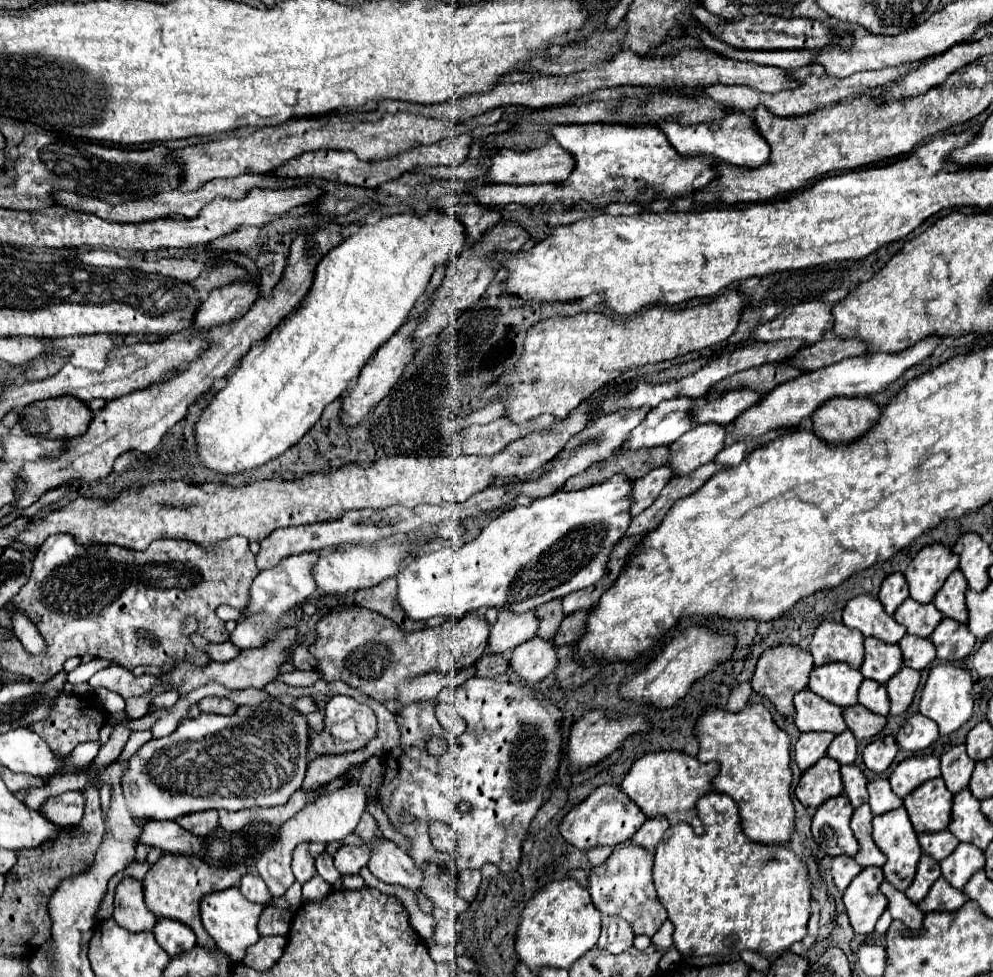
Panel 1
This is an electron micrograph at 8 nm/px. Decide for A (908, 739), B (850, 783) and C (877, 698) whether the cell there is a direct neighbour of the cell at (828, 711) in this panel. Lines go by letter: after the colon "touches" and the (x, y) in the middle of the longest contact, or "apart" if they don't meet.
A: apart
B: apart
C: apart

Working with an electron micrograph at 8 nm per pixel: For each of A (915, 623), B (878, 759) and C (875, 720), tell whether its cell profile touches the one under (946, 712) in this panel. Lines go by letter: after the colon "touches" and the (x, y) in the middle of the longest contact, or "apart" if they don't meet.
A: apart
B: apart
C: apart

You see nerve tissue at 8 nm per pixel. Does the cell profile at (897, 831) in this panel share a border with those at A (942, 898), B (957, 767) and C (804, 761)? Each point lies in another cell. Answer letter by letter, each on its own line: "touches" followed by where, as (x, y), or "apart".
A: apart
B: apart
C: apart

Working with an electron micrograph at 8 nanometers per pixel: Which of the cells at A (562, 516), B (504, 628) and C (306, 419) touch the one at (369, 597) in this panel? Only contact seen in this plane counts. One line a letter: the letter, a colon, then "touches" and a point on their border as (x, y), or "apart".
A: touches (401, 607)
B: apart
C: apart

